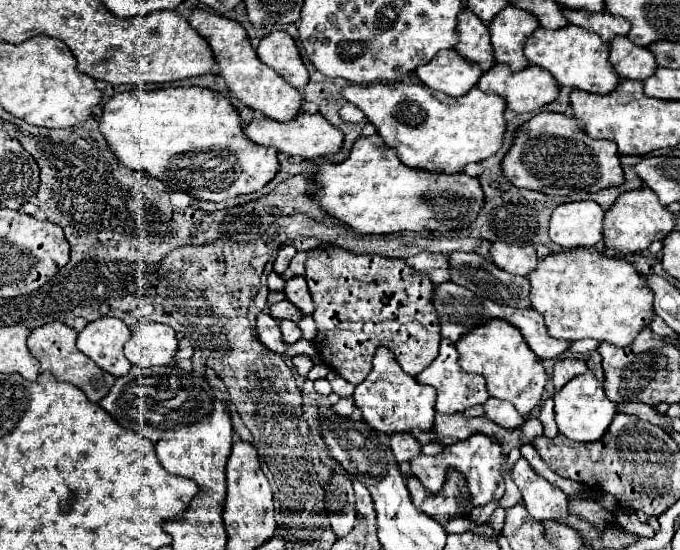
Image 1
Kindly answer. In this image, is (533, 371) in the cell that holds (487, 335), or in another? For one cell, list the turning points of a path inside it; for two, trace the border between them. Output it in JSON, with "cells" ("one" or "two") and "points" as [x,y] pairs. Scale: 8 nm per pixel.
{"cells":"one","points":[[496,346]]}

